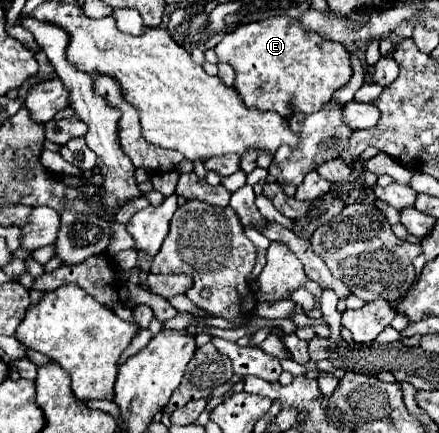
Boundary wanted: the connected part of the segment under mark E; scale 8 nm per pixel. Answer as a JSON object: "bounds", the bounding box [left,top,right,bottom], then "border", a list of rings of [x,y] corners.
{"bounds":[215,17,353,119],"border":[[[269,17],[241,25],[215,45],[215,53],[221,63],[229,63],[235,69],[233,87],[247,107],[275,111],[285,119],[297,111],[319,111],[353,75],[351,57],[343,45],[307,31],[293,17]]]}

